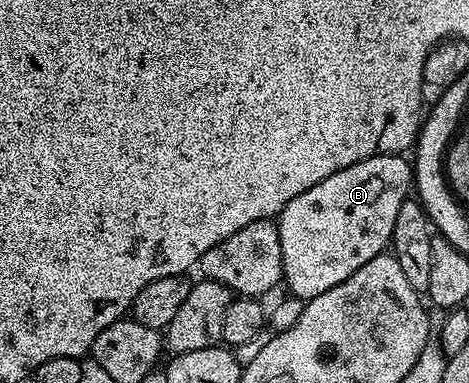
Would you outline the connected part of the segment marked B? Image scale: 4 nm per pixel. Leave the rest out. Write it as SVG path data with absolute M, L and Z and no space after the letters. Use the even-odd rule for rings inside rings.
M384 153L327 175L323 183L295 195L276 218L283 255L283 285L294 297L318 297L343 283L363 263L386 252L393 240L399 207L414 184L414 170L401 155Z

